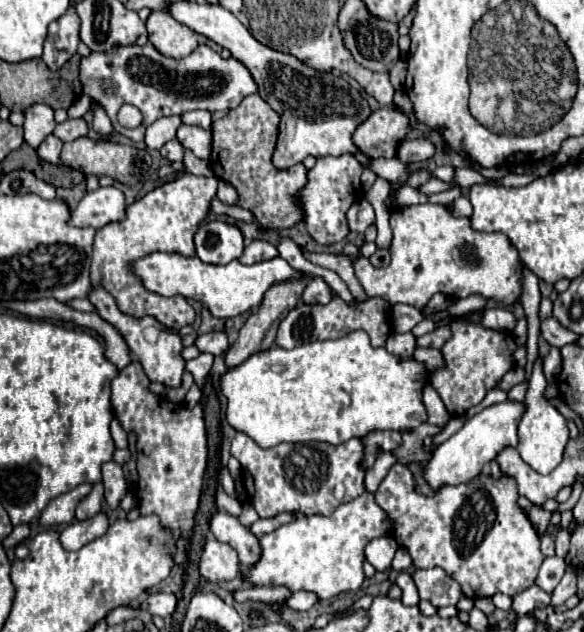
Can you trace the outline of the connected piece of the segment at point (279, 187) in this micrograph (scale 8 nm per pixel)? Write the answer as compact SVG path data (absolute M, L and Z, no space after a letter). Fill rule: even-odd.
M250 94L236 110L230 110L224 118L212 122L214 142L210 166L220 180L236 188L236 204L254 212L264 228L290 228L302 220L302 212L294 204L294 194L306 184L308 170L304 164L296 164L288 170L274 168L272 155L278 138L278 120L280 116L260 98L260 94ZM246 182L250 186L246 186Z

